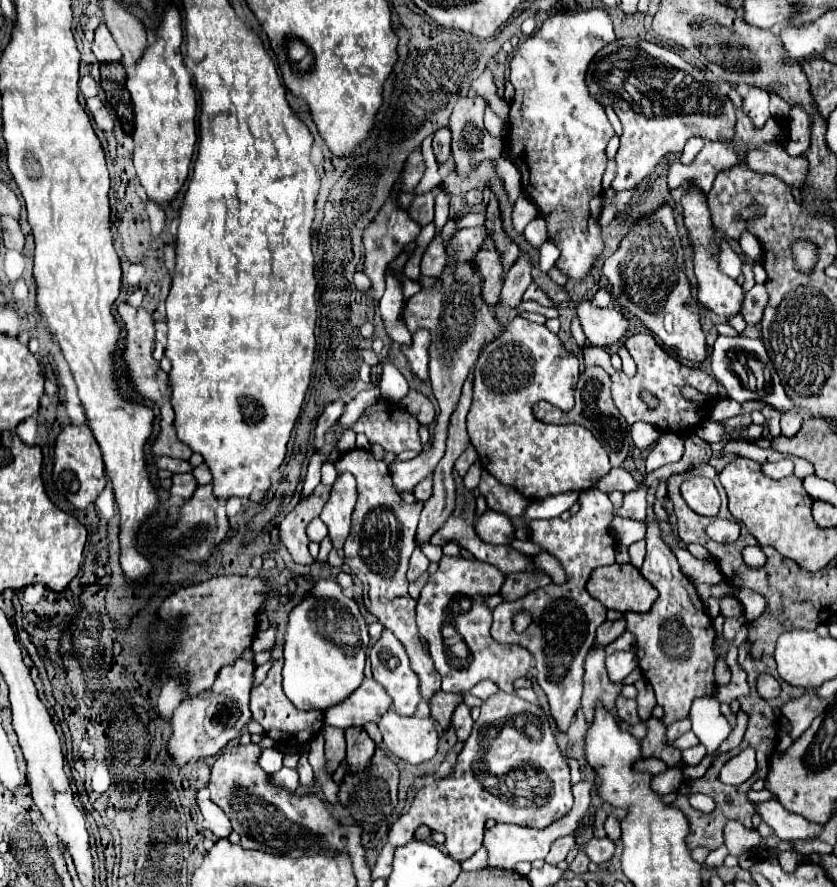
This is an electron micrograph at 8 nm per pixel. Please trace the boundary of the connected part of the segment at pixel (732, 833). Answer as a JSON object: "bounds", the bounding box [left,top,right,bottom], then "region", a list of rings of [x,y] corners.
{"bounds":[724,821,780,857],"region":[[[738,821],[726,823],[724,837],[726,837],[726,847],[728,847],[730,855],[736,855],[736,857],[742,853],[748,853],[750,849],[754,849],[758,845],[766,845],[768,849],[772,849],[772,845],[776,845],[776,841],[780,841],[780,837],[776,837],[774,833],[768,837],[760,837],[760,833],[756,829],[746,829]]]}

